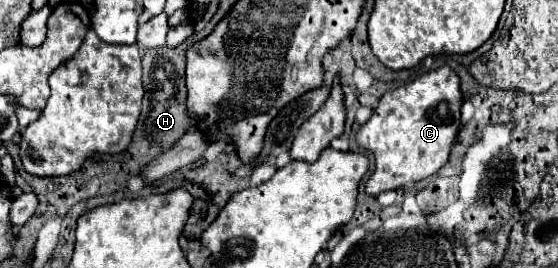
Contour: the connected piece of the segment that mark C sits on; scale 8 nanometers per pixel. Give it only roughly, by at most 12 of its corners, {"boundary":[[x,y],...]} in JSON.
{"boundary":[[448,65],[384,93],[356,135],[366,193],[440,171],[458,137]]}

